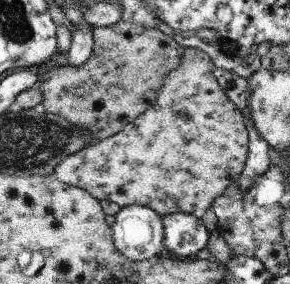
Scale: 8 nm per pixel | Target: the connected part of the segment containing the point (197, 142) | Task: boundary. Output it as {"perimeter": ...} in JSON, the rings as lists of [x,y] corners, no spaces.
{"perimeter":[[[184,48],[181,56],[181,63],[177,69],[170,71],[161,83],[159,91],[156,95],[154,103],[145,110],[132,124],[126,125],[119,133],[111,137],[95,141],[88,146],[81,148],[77,153],[67,156],[54,169],[54,174],[59,181],[63,181],[70,186],[75,186],[88,191],[93,197],[99,201],[108,199],[114,201],[120,207],[128,205],[142,205],[153,208],[161,217],[169,215],[169,213],[177,213],[177,210],[183,213],[190,213],[201,218],[207,209],[212,207],[213,200],[225,191],[225,188],[240,178],[244,168],[246,155],[248,154],[248,131],[244,124],[244,117],[239,107],[233,103],[218,82],[218,74],[220,70],[212,62],[212,59],[204,52],[195,48]]]}

